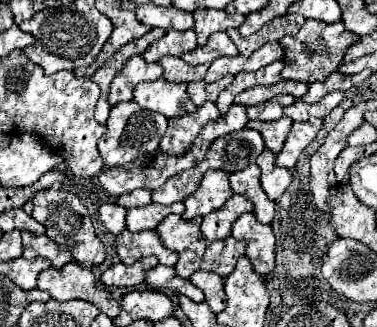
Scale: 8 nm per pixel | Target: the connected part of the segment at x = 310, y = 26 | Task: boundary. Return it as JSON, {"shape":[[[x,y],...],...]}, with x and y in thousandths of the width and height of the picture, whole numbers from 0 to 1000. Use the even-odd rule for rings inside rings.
{"shape":[[[814,58],[809,76],[793,89],[788,107],[756,107],[740,131],[756,156],[756,205],[745,217],[751,242],[777,242],[777,248],[809,248],[809,254],[836,254],[867,242],[873,223],[894,217],[894,205],[910,193],[915,150],[931,144],[952,113],[931,95],[915,89],[910,70],[878,70],[857,76],[851,64]]]}

